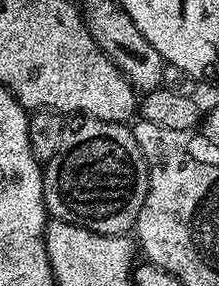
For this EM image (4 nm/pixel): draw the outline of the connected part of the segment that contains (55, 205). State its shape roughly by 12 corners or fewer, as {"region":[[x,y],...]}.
{"region":[[89,117],[43,167],[45,211],[127,235],[148,166],[125,123]]}

